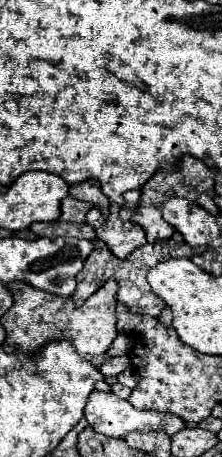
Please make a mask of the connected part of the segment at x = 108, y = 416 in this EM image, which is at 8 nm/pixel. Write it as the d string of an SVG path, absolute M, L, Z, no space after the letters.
M93 391L87 399L87 405L85 405L85 419L87 423L97 431L97 433L103 433L107 437L117 437L117 439L123 439L127 433L133 433L133 431L139 431L139 433L149 433L149 431L165 431L169 437L175 435L177 431L185 429L185 421L173 413L157 413L157 411L141 411L141 409L135 409L129 401L125 399L119 399L117 395L113 395L111 391L109 393L101 393L101 391Z

